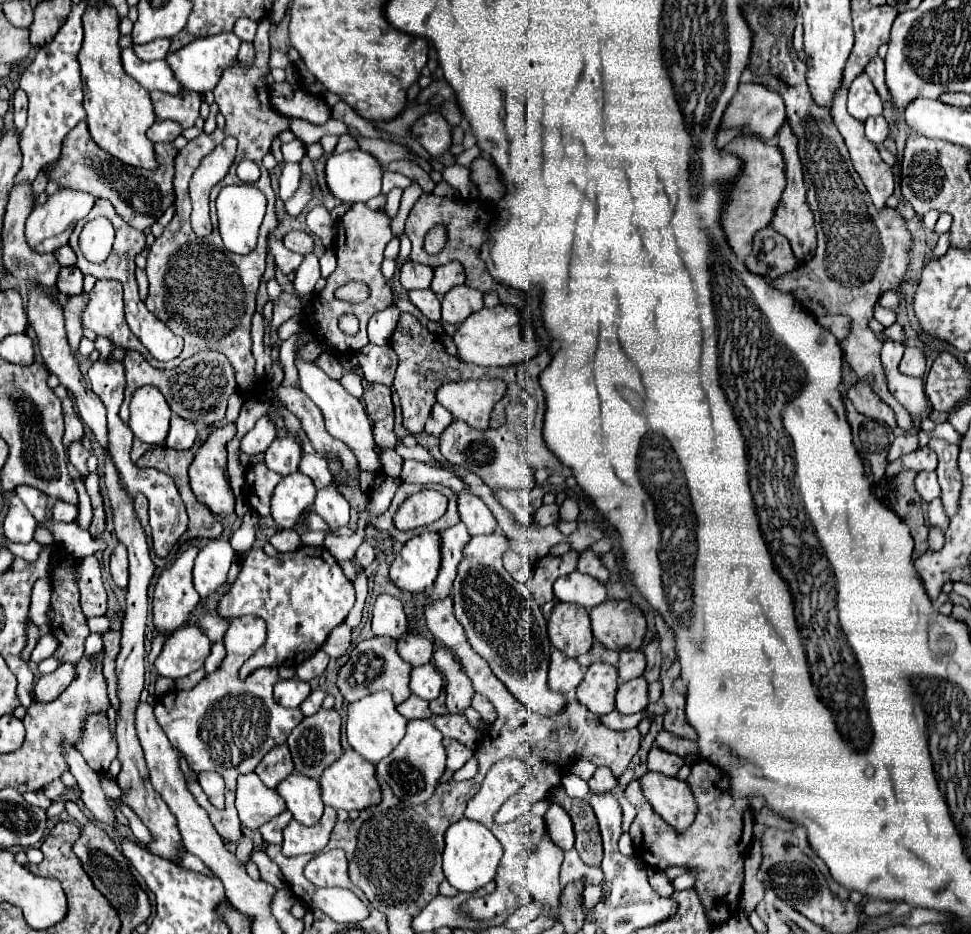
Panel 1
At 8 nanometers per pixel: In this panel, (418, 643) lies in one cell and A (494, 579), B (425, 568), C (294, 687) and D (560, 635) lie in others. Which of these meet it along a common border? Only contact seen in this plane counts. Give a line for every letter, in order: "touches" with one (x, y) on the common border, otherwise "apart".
A: apart
B: apart
C: apart
D: apart

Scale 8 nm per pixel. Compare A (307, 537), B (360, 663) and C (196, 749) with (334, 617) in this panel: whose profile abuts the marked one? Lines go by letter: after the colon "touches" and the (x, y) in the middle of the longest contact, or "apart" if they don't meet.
A: touches (313, 545)
B: apart
C: touches (256, 650)

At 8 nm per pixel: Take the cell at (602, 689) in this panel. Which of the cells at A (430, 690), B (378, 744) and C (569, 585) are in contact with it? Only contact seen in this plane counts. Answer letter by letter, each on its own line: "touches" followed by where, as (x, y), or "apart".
A: apart
B: apart
C: apart

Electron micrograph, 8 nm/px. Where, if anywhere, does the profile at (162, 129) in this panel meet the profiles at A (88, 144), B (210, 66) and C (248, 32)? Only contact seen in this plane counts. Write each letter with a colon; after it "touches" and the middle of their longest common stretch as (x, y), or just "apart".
A: touches (162, 142)
B: apart
C: apart

